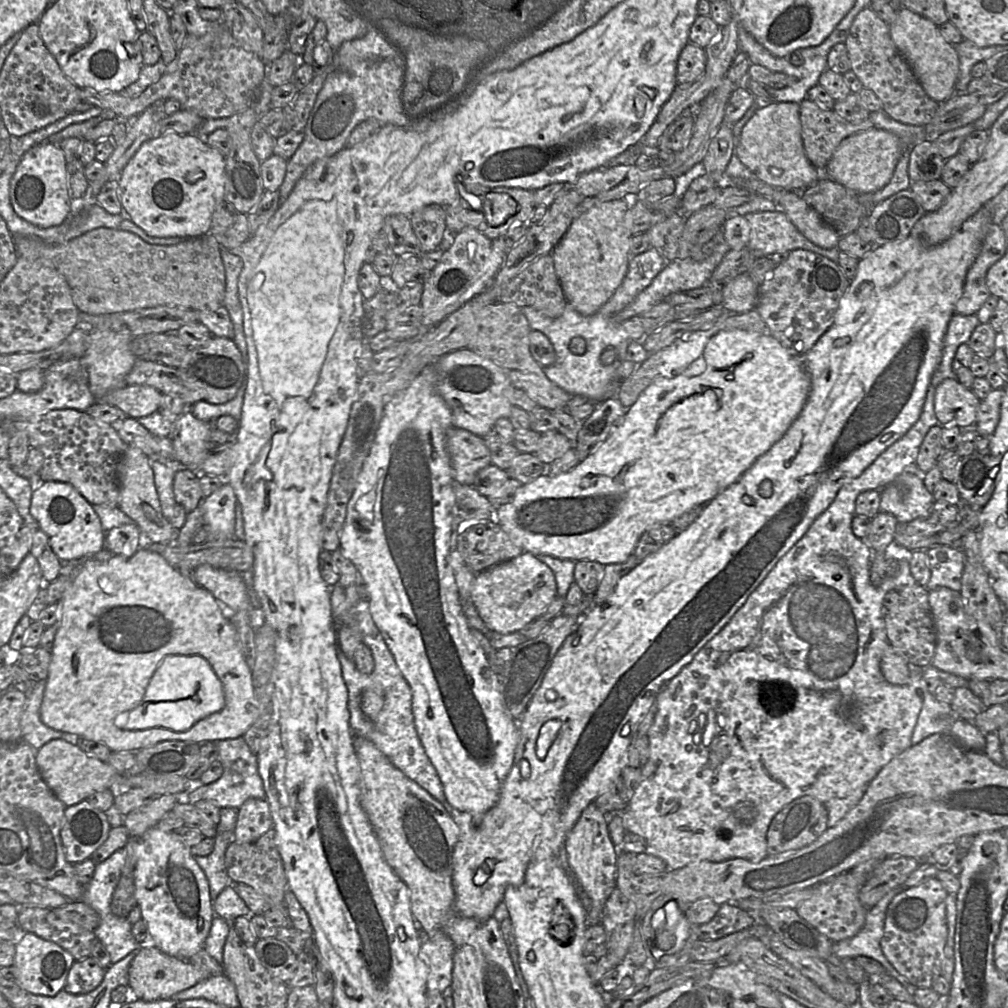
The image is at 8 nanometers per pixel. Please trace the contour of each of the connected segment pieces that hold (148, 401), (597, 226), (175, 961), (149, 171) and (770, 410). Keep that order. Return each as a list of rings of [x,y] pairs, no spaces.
[[[147,385],[124,386],[113,390],[96,402],[116,406],[125,416],[140,419],[159,411],[162,393]]]
[[[629,200],[605,201],[579,214],[551,253],[567,302],[583,316],[595,314],[611,298],[627,273],[632,236],[625,226]]]
[[[151,943],[141,946],[131,961],[128,987],[134,998],[144,1001],[168,999],[210,977],[207,972],[195,968],[187,960],[170,956]]]
[[[169,132],[145,141],[124,167],[119,179],[119,199],[123,207],[123,218],[132,220],[138,227],[153,237],[195,238],[211,232],[212,216],[216,207],[225,199],[226,157],[216,148],[209,146],[204,137],[196,133],[177,134]]]
[[[741,329],[721,330],[707,342],[702,354],[680,374],[672,377],[658,377],[639,395],[613,433],[586,459],[571,470],[555,476],[543,474],[530,483],[523,484],[514,499],[501,505],[495,511],[494,519],[508,534],[511,541],[535,556],[550,555],[562,560],[589,560],[604,566],[625,562],[637,545],[642,534],[650,528],[671,522],[684,512],[704,506],[727,487],[737,481],[753,463],[768,451],[785,434],[801,413],[811,389],[811,379],[803,360],[787,350],[768,332],[750,332]]]

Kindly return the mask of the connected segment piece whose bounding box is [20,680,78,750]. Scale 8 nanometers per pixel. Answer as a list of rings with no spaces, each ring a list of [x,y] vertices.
[[[45,680],[33,682],[32,692],[24,694],[25,703],[20,718],[22,740],[36,750],[39,750],[43,745],[55,739],[63,739],[75,745],[78,739],[77,735],[56,731],[43,724],[40,719],[40,707],[45,683]]]

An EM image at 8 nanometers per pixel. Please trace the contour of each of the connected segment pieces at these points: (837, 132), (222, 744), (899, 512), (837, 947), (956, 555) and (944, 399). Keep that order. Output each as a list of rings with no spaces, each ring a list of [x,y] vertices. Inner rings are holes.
[[[807,98],[799,105],[804,151],[809,161],[820,171],[825,170],[835,149],[845,138],[874,127],[869,118],[853,124],[833,109],[824,109]]]
[[[238,737],[238,738],[229,739],[229,740],[220,740],[217,742],[205,742],[205,743],[215,744],[218,750],[218,761],[221,763],[223,767],[223,774],[218,780],[216,780],[215,782],[211,784],[202,785],[200,783],[197,783],[196,785],[192,786],[189,789],[189,793],[187,797],[187,801],[189,804],[194,805],[196,802],[200,800],[206,800],[213,803],[215,806],[217,806],[220,809],[233,808],[233,809],[238,810],[239,807],[247,799],[250,799],[250,798],[265,799],[265,790],[263,787],[263,781],[258,773],[256,755],[254,755],[250,751],[243,737]]]
[[[902,472],[895,480],[904,487],[889,484],[881,489],[880,511],[891,513],[899,524],[905,524],[932,512],[933,494],[925,487],[923,479]]]
[[[900,890],[886,894],[866,915],[863,928],[852,938],[833,942],[832,953],[842,958],[866,956],[878,961],[892,977],[903,986],[912,988],[908,980],[901,975],[885,957],[880,942],[884,934],[884,922],[888,905]]]
[[[939,545],[926,550],[930,579],[928,591],[946,587],[960,592],[964,571],[964,554],[961,549]]]
[[[955,377],[944,379],[935,390],[934,411],[940,425],[967,429],[975,425],[980,399]]]

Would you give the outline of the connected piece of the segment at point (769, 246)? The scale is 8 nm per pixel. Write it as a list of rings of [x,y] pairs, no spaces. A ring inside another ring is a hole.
[[[780,209],[744,215],[750,226],[747,247],[758,258],[776,252],[804,249],[820,254],[837,263],[840,250],[822,248],[808,240]]]

